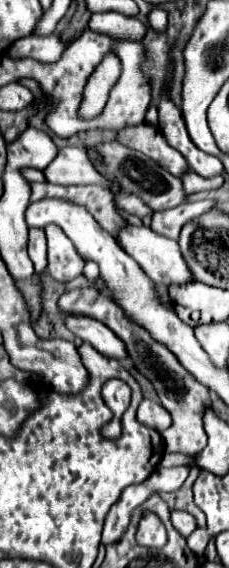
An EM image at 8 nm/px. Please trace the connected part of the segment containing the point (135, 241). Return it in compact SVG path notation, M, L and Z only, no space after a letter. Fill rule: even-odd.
M124 224L118 234L116 234L118 244L144 268L144 272L160 286L166 284L184 284L188 280L194 280L194 276L188 272L188 266L184 264L184 258L180 256L180 248L176 240L170 240L166 236L156 234L152 228L146 226L134 226L134 224Z

